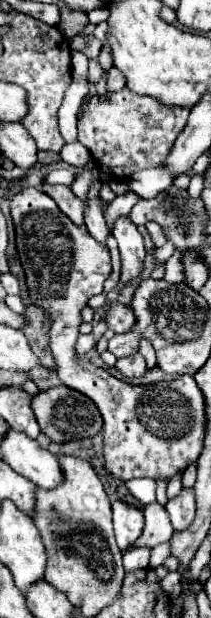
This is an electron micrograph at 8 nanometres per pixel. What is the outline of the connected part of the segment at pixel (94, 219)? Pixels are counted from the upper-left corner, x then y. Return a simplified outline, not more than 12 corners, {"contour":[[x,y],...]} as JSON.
{"contour":[[93,181],[87,193],[85,225],[105,243],[109,237],[101,211],[101,181]]}

